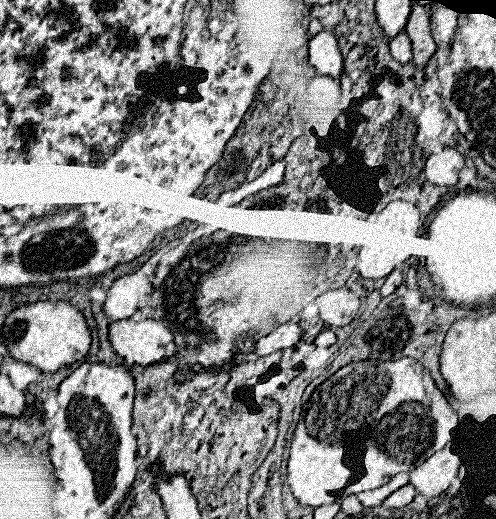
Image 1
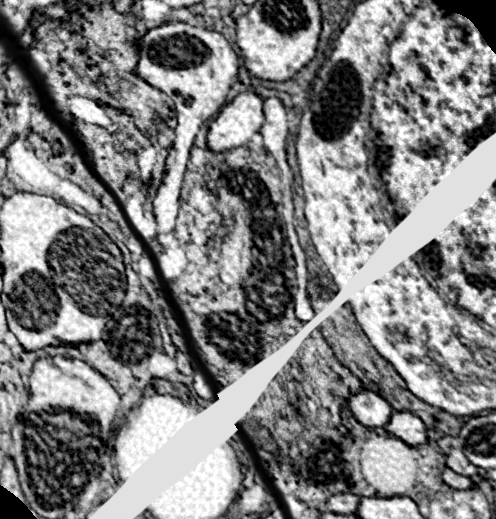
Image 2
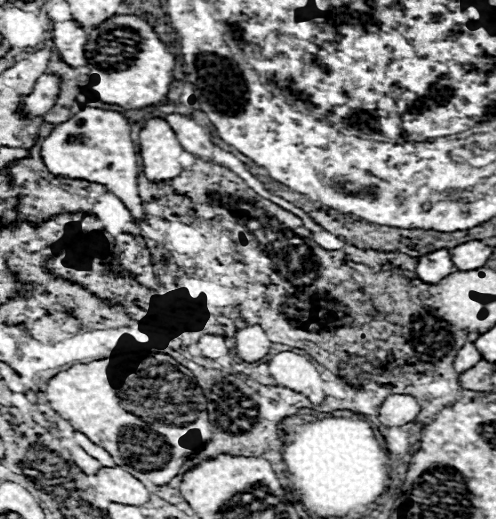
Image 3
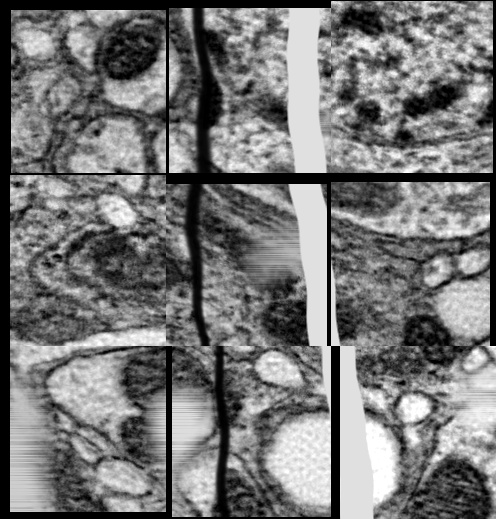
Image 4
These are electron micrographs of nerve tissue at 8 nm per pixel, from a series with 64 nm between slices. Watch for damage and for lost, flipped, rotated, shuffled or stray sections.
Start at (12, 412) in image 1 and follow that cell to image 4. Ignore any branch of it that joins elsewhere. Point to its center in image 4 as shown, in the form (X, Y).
(83, 42)

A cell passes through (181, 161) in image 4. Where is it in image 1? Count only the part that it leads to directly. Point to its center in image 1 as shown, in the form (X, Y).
(137, 342)

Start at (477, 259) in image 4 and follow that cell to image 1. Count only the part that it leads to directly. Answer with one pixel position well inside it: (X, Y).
(323, 53)

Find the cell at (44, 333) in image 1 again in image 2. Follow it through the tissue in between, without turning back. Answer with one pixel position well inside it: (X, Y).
(278, 33)

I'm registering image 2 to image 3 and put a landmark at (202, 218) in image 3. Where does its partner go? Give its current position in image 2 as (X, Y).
(228, 196)

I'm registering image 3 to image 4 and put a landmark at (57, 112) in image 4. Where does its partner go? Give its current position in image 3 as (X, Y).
(46, 102)

